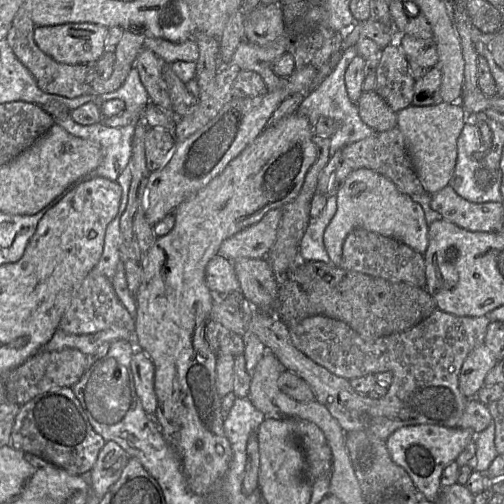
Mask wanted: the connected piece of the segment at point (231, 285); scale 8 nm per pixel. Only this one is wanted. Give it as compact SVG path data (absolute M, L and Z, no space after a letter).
M219 255L213 257L207 264L205 280L210 291L217 297L240 291L233 262Z

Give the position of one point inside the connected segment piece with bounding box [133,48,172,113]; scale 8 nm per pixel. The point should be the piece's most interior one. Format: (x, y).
(149, 66)

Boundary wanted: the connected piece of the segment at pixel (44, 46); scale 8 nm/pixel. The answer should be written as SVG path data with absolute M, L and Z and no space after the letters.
M65 23L36 26L33 37L37 46L55 61L64 64L91 64L105 52L108 28L94 23Z

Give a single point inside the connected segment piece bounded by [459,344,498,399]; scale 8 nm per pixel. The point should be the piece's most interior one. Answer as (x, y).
(480, 361)

